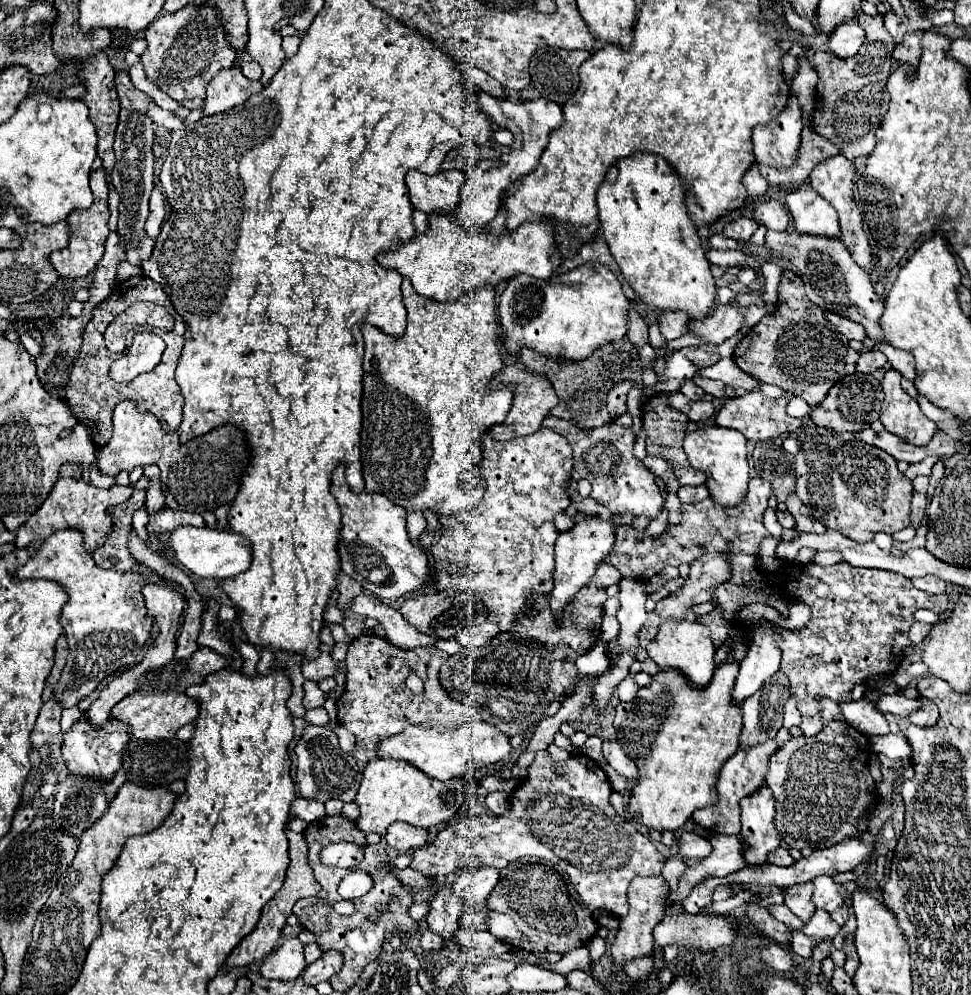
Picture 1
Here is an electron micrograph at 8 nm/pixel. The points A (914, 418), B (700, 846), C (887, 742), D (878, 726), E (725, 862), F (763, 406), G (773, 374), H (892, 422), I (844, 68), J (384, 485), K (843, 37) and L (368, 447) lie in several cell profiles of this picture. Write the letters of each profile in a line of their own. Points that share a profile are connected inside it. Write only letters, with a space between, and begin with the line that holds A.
A H
B
C
D
E
F
G
I
J L
K

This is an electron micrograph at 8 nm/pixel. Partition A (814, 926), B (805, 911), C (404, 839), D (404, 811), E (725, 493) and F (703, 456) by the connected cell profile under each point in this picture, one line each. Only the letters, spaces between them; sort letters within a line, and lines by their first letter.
A
B
C
D
E F

